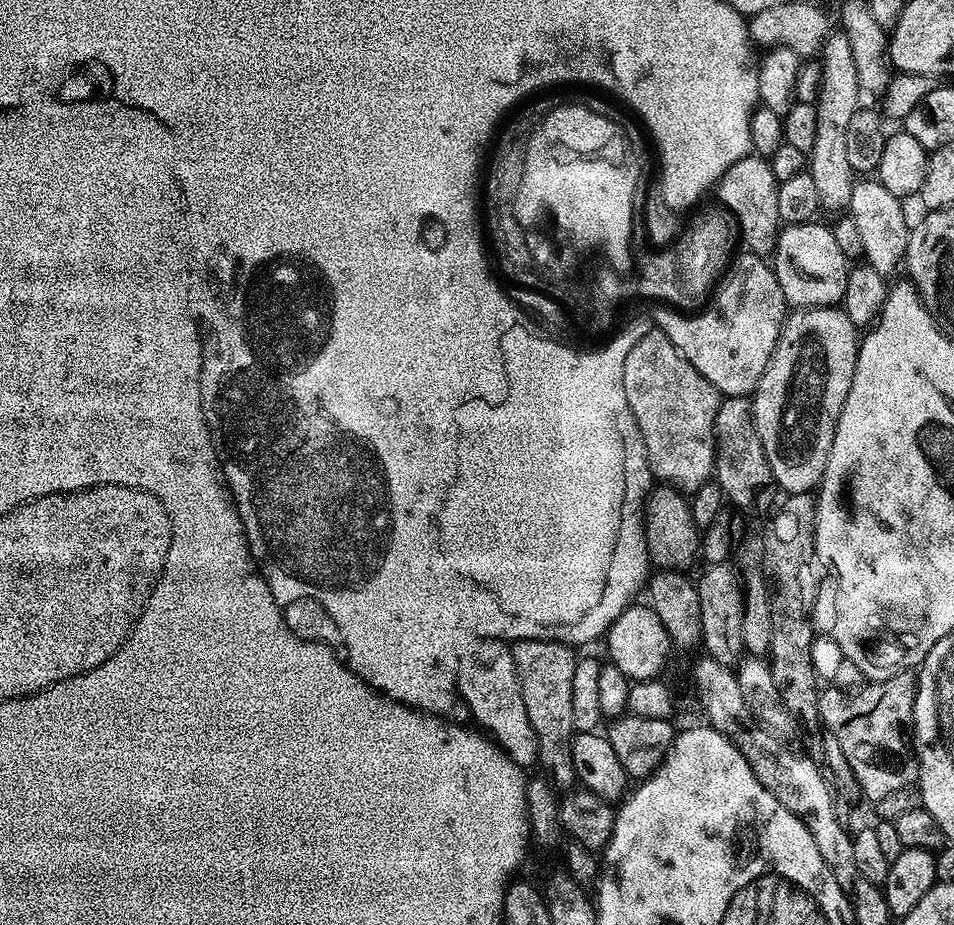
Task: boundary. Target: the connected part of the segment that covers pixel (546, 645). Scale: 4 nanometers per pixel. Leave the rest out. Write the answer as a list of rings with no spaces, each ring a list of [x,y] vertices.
[[[517,640],[511,645],[516,673],[520,679],[522,702],[526,702],[526,718],[534,726],[538,738],[538,764],[544,767],[543,775],[557,789],[568,790],[577,783],[574,762],[571,761],[574,726],[573,695],[574,666],[578,656],[566,644],[557,640]]]

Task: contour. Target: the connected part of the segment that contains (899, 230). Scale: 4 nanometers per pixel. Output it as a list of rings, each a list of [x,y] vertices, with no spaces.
[[[862,178],[853,183],[851,202],[847,207],[848,214],[857,223],[858,234],[862,237],[862,254],[865,261],[885,276],[891,275],[896,268],[899,269],[908,249],[911,227],[902,204],[903,201],[882,186],[879,179]]]

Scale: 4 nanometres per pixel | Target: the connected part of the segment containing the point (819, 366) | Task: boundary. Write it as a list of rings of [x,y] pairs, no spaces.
[[[797,307],[785,315],[778,342],[770,354],[770,362],[766,362],[766,370],[750,396],[754,426],[758,430],[762,450],[766,450],[766,462],[770,462],[772,477],[776,479],[777,489],[781,493],[811,493],[819,485],[826,470],[830,446],[834,442],[834,430],[838,426],[846,394],[850,394],[859,353],[857,325],[850,322],[843,307]]]

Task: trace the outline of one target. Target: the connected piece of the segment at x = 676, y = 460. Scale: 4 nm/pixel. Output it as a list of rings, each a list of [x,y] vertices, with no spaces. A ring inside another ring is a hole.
[[[650,330],[646,338],[638,338],[638,342],[630,346],[630,354],[626,354],[626,362],[622,366],[622,386],[626,386],[628,412],[634,416],[634,422],[642,434],[653,477],[684,494],[696,492],[698,486],[713,479],[716,466],[714,418],[718,414],[722,393],[702,378],[698,370],[694,370],[691,362],[672,345],[664,332]]]

